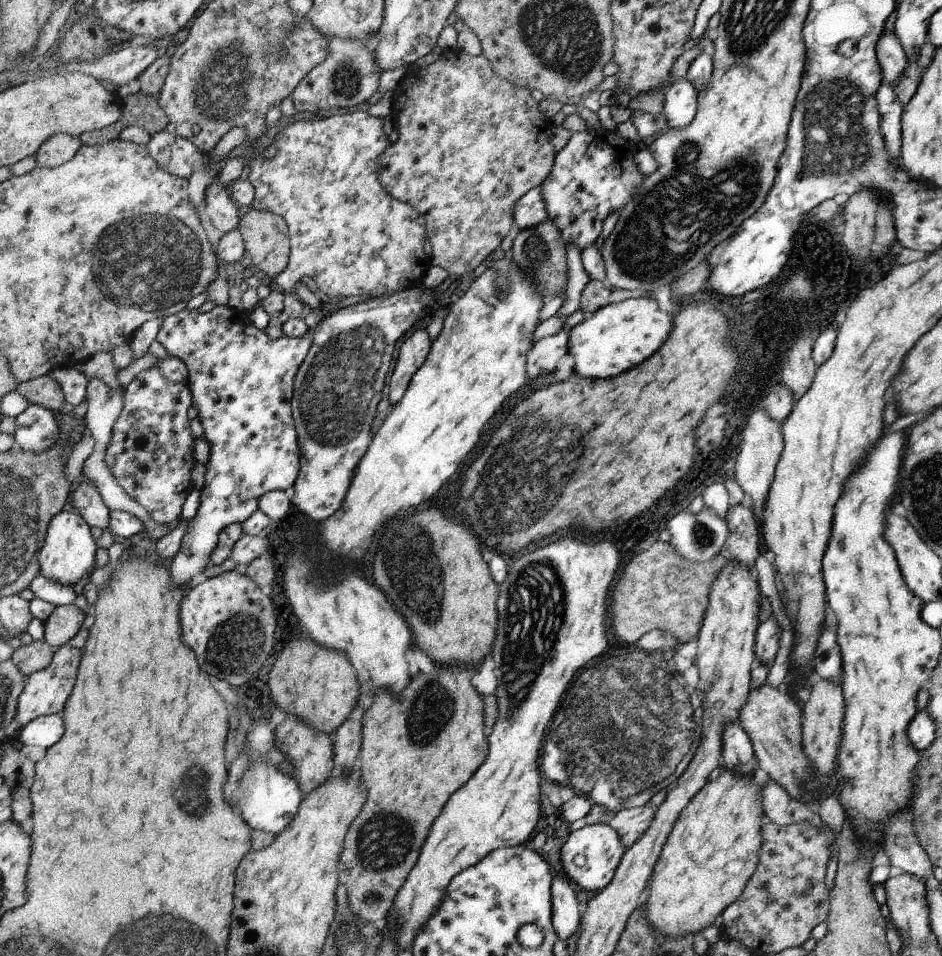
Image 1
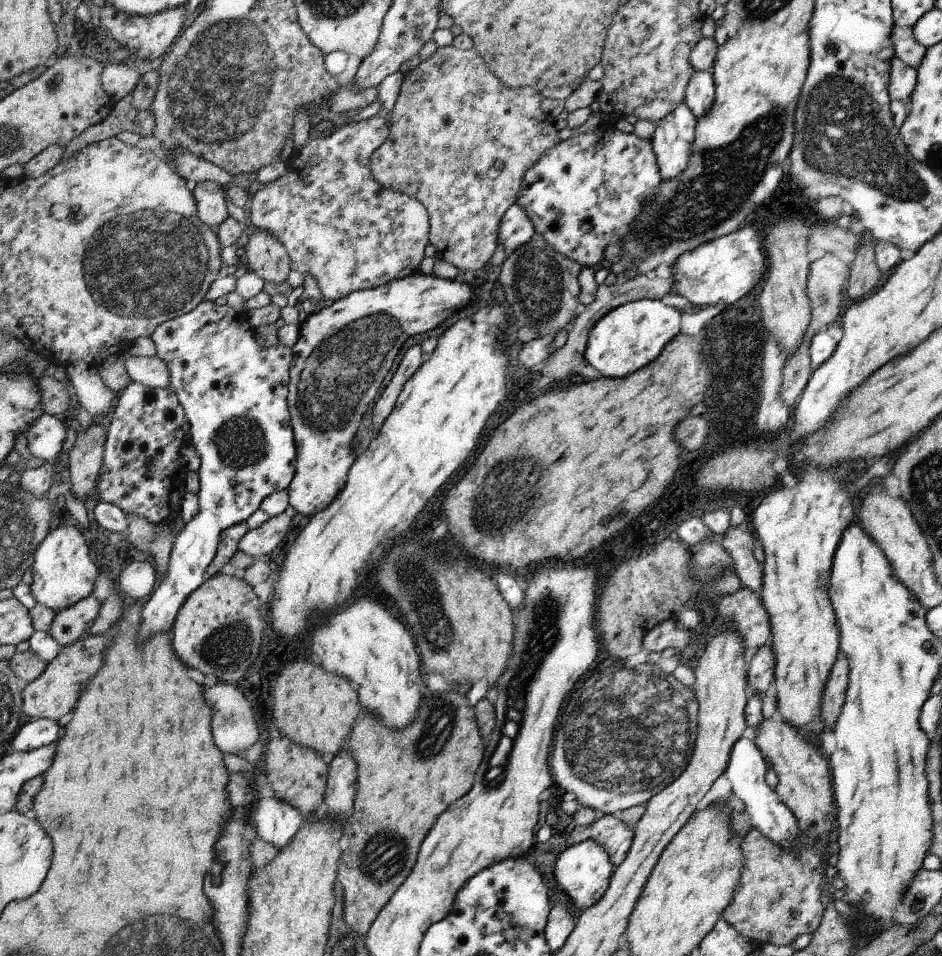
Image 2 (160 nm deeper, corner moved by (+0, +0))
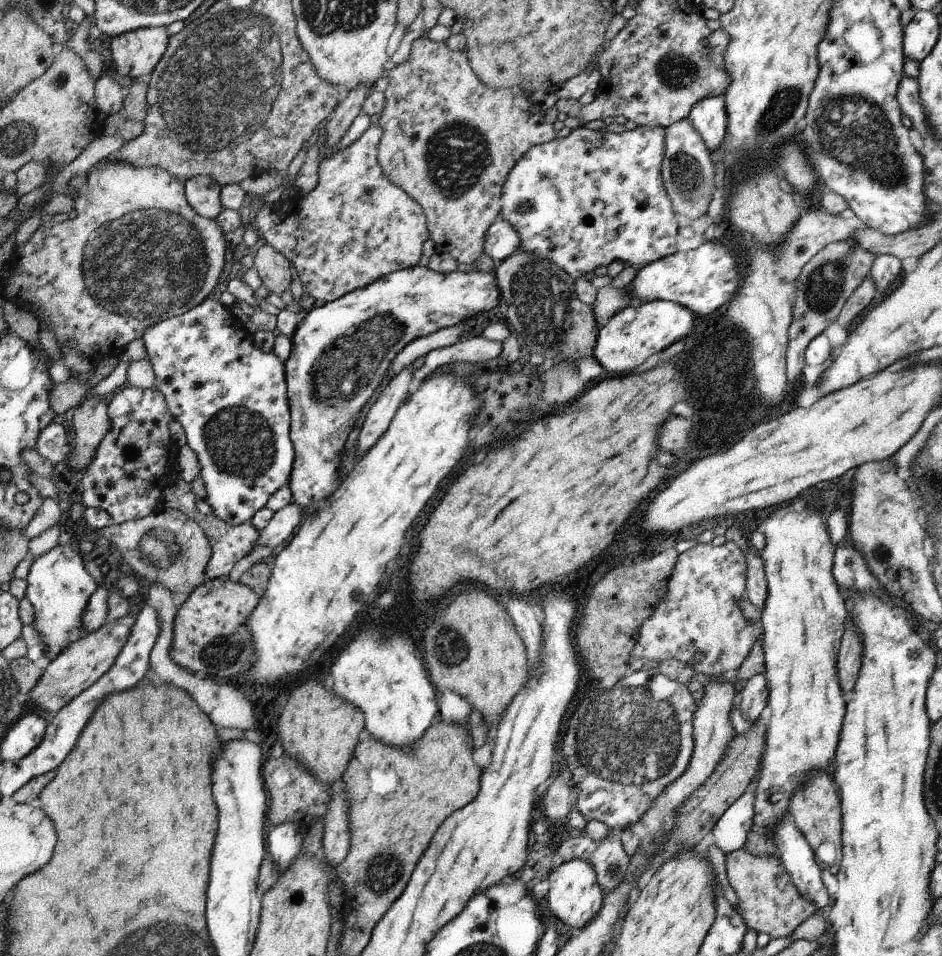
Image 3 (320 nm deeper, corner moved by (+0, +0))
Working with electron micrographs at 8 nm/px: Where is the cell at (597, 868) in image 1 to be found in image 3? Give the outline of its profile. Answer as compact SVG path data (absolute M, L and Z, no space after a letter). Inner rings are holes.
M572 859L563 862L554 870L546 873L546 876L550 884L547 895L548 908L558 920L571 926L573 932L584 929L587 923L592 922L602 910L604 903L603 889L599 885L593 866L588 861Z

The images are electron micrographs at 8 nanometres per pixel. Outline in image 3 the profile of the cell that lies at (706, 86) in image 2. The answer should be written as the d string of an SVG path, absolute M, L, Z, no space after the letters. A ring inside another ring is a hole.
M722 96L708 97L691 110L689 122L699 132L709 151L720 149L727 136L726 111Z

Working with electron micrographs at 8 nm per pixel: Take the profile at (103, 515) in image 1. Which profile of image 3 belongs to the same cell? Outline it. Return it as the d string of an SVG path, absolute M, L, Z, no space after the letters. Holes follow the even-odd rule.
M91 394L76 408L73 424L76 439L73 456L68 464L72 470L88 470L96 458L98 447L112 428L109 403Z

